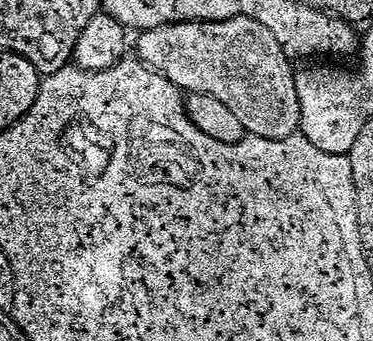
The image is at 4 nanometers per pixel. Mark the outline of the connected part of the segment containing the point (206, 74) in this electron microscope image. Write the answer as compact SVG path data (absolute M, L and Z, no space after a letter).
M232 18L222 22L176 22L144 31L137 42L136 57L159 72L186 95L206 94L233 113L233 118L254 138L283 140L292 138L301 129L301 109L297 91L297 75L291 59L279 48L279 40L250 18Z

